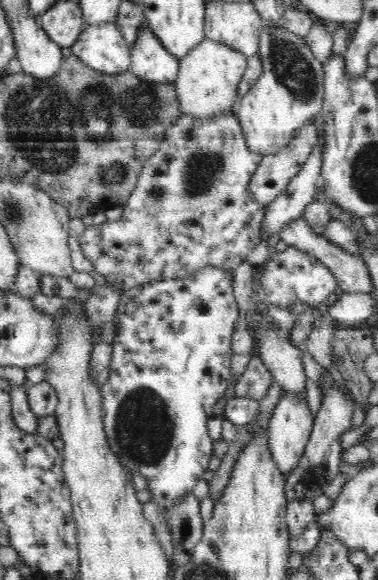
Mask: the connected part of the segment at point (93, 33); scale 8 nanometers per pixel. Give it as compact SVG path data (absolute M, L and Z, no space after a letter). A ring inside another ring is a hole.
M116 21L85 26L71 49L85 65L106 74L127 72L131 65L131 48Z

